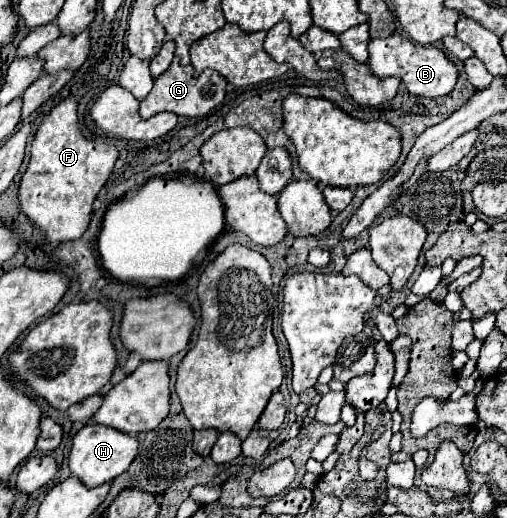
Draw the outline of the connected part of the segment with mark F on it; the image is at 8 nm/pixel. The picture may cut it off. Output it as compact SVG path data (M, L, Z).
M66 97L44 117L30 149L30 163L20 181L22 211L46 233L50 243L72 241L84 235L92 219L92 203L106 185L118 159L114 145L96 143L82 135L76 99Z

